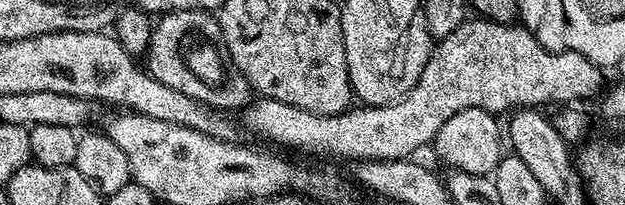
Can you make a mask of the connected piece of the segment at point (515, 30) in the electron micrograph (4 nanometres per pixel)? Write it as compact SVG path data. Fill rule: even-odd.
M474 20L463 21L456 29L454 26L444 37L438 38L415 86L393 105L363 105L358 107L359 109L348 107L342 113L325 114L310 113L308 109L281 103L272 97L256 96L241 110L242 128L272 141L275 145L284 145L287 149L296 149L299 153L316 153L319 157L328 153L331 157L344 157L347 163L405 161L415 155L418 149L423 149L426 145L428 148L441 131L441 127L449 123L449 119L453 119L457 111L484 109L487 113L502 115L503 112L506 114L516 109L547 107L543 105L563 107L568 103L583 103L579 101L600 96L604 88L604 70L594 65L585 55L571 52L552 53L543 49L538 39L519 23Z

